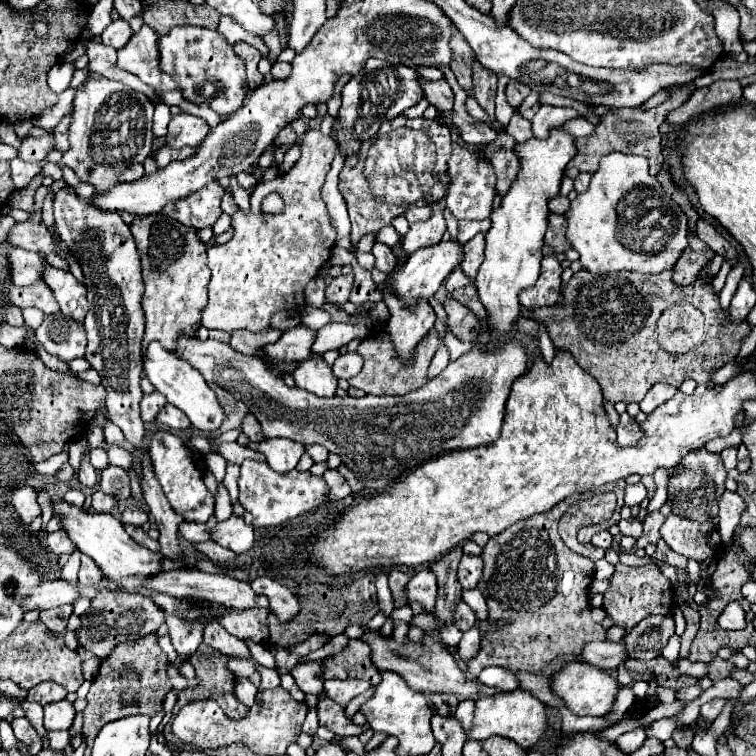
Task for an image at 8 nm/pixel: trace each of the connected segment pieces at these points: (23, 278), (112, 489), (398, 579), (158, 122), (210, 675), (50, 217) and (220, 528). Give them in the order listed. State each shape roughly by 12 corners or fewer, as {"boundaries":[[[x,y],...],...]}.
{"boundaries":[[[24,248],[8,252],[10,280],[28,286],[42,278],[44,264]],[[124,468],[100,470],[100,488],[122,504],[130,500],[130,478]],[[392,570],[388,584],[394,596],[396,608],[408,604],[404,588],[408,574]],[[166,104],[154,112],[154,138],[166,134],[172,114]],[[226,666],[196,670],[200,684],[178,694],[172,718],[184,704],[212,698],[232,720],[248,716],[234,696]],[[50,190],[44,198],[42,222],[54,224],[54,192]],[[236,514],[218,522],[210,538],[234,554],[254,546],[254,530]]]}

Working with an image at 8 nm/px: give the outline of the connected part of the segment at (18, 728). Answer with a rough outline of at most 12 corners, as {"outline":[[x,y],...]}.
{"outline":[[26,718],[14,720],[16,740],[30,754],[40,752],[40,736]]}

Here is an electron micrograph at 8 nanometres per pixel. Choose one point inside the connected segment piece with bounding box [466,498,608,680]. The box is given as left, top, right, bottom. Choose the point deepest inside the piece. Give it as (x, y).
(534, 584)

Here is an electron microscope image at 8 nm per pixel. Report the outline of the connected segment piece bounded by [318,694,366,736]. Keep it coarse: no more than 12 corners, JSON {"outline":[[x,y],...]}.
{"outline":[[318,696],[320,726],[336,736],[360,736],[342,706]]}

